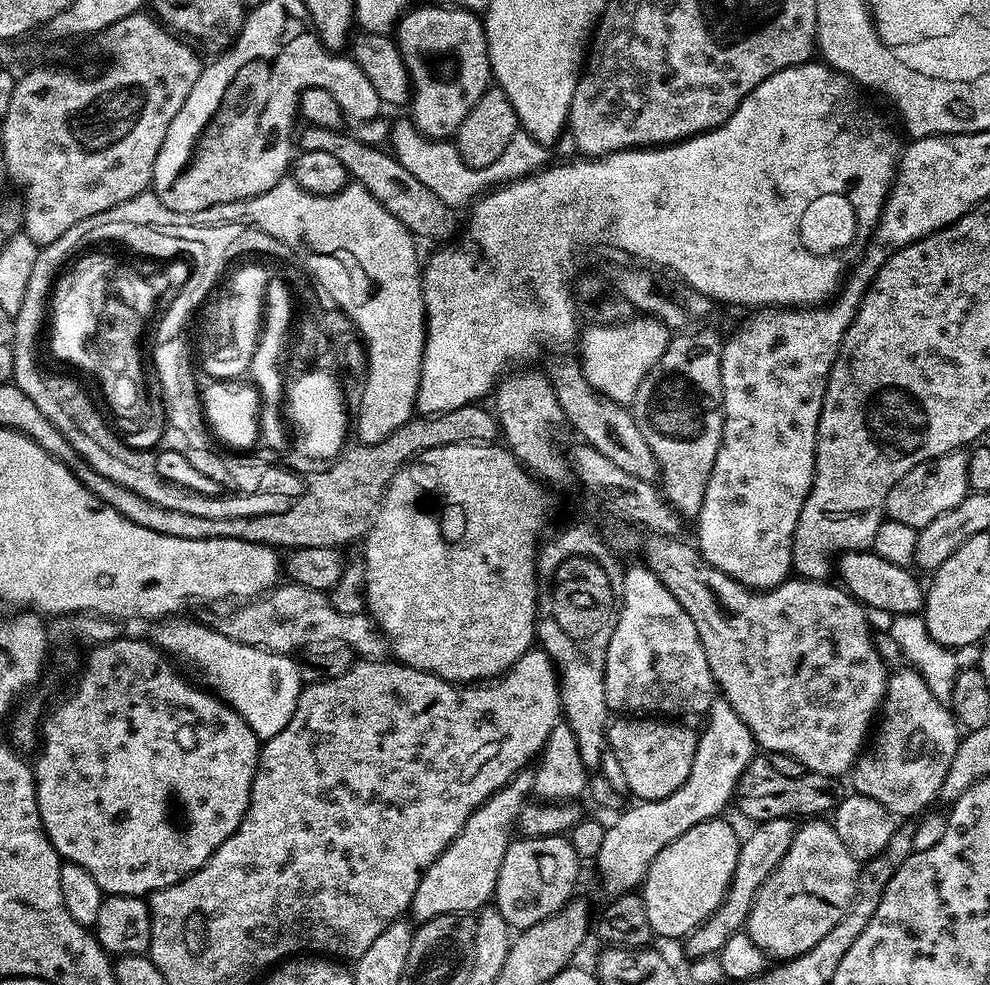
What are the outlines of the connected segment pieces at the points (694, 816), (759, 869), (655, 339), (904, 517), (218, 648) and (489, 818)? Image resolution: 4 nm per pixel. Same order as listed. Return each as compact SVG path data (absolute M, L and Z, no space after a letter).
M723 698L713 700L706 713L707 720L708 725L705 726L704 733L701 731L696 741L694 766L690 766L690 774L686 778L686 782L682 782L682 786L678 786L678 790L674 790L674 794L670 794L666 798L642 800L633 803L633 808L625 807L613 819L617 820L613 824L607 825L606 838L602 838L602 850L598 850L598 854L594 858L596 872L600 875L600 888L605 892L605 897L611 898L637 891L643 885L646 874L650 870L650 862L654 862L654 858L658 858L658 854L662 854L662 850L666 846L670 846L670 842L674 842L674 838L682 838L682 834L686 834L686 830L690 830L702 822L717 819L717 816L723 813L721 811L726 804L731 803L735 795L737 780L741 777L742 770L757 755L758 745L755 738L752 737L752 732L746 726L746 722L742 722L742 718L738 718L734 706L730 706L728 700Z
M770 818L759 821L753 827L756 829L748 837L745 835L741 839L738 866L734 870L734 878L730 882L727 894L724 895L724 900L718 906L718 910L714 910L714 914L710 914L708 920L702 921L694 931L689 932L683 941L683 944L685 943L684 952L690 956L689 958L695 961L704 956L715 957L722 950L722 946L726 946L726 941L747 925L750 910L758 898L758 890L762 890L766 878L770 878L770 874L774 874L778 862L782 862L782 858L786 858L797 827L795 819Z
M647 314L614 324L595 323L585 332L583 329L578 340L584 376L590 382L593 392L604 399L613 400L615 404L631 405L646 374L650 374L662 354L666 354L670 330L655 316Z
M957 450L947 452L925 464L914 466L906 478L894 482L894 490L886 494L885 517L894 522L902 522L902 526L910 526L917 530L930 526L938 514L946 514L946 510L954 510L958 502L968 497L968 452Z
M168 618L157 623L155 643L177 661L185 660L200 668L199 679L244 719L246 726L254 730L257 740L263 742L274 738L274 734L290 722L294 706L298 706L302 687L301 665L296 665L292 661L295 659L283 652L267 652L265 648L231 640L220 632L219 627L207 628L196 620L180 619L184 618Z
M525 770L470 814L466 826L448 843L447 850L424 871L424 877L418 882L410 909L413 921L433 920L451 912L475 914L495 897L498 870L502 870L502 858L506 858L508 845L514 839L512 828L514 832L520 809L526 798L532 795L532 772Z

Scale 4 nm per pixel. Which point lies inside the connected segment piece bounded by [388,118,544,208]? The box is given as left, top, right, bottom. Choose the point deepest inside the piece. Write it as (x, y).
(436, 164)

